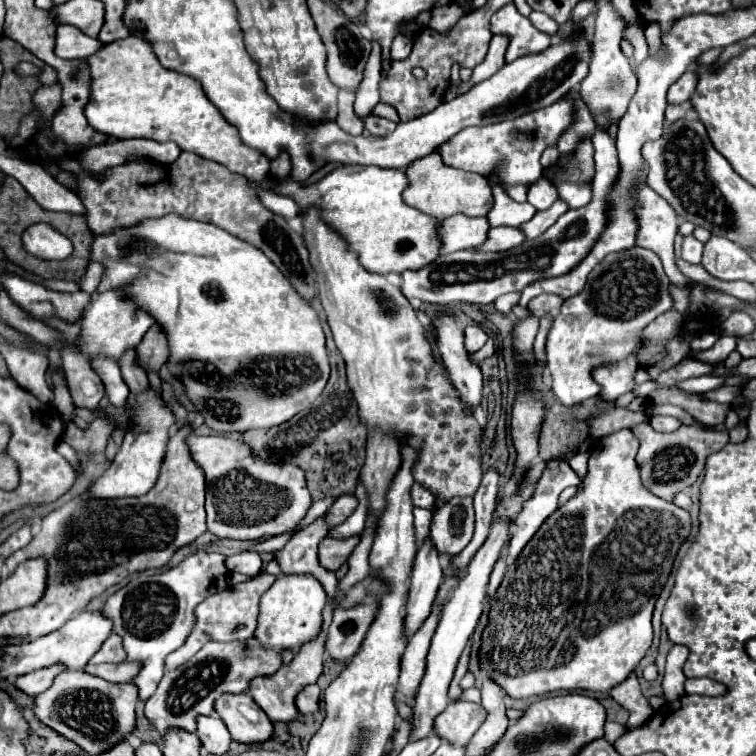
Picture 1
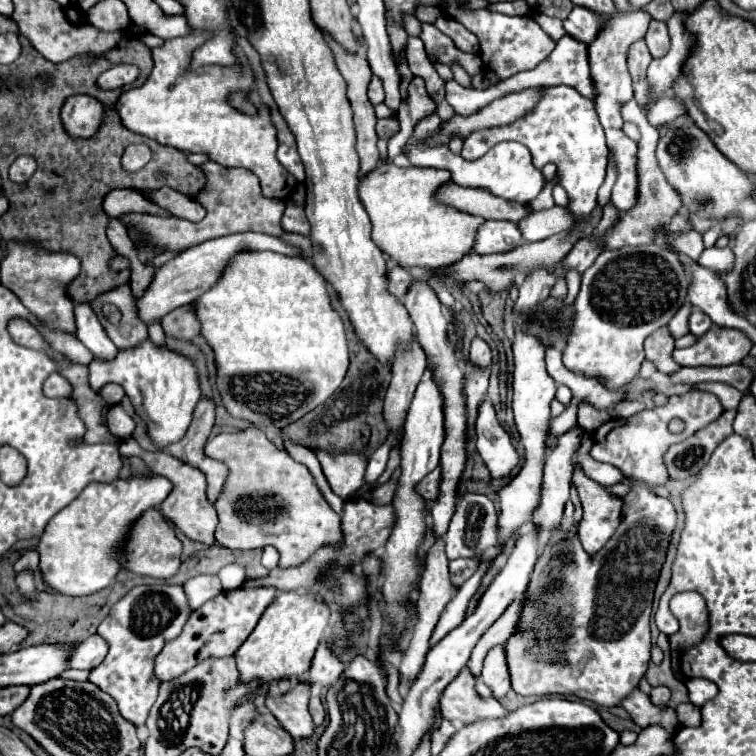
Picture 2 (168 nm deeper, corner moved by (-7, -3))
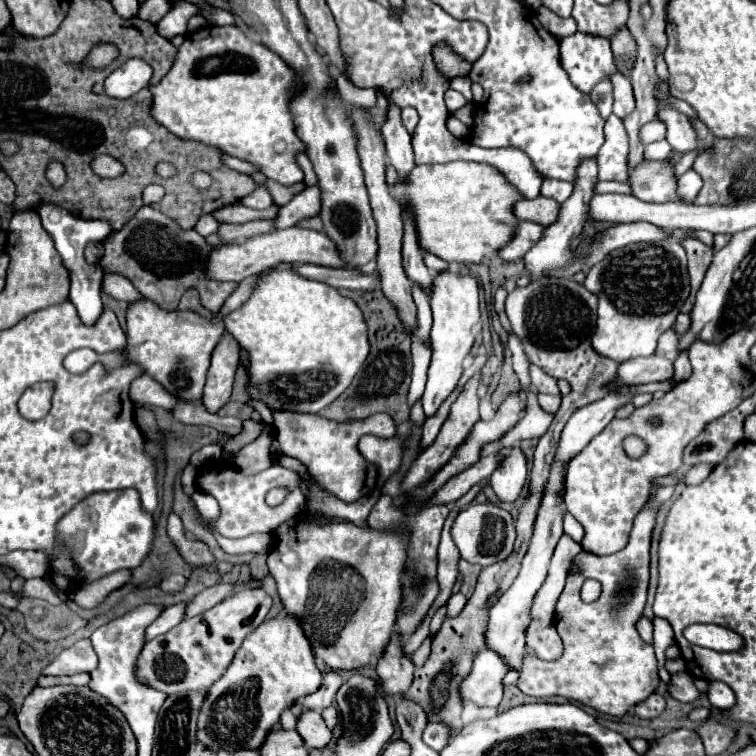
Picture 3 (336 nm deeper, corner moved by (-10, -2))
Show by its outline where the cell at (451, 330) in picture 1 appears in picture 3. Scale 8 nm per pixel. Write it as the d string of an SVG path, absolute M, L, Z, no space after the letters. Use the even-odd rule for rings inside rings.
M506 447L502 449L502 453L508 453L508 457L492 473L490 485L500 501L514 503L520 497L520 491L526 483L526 459L520 447Z

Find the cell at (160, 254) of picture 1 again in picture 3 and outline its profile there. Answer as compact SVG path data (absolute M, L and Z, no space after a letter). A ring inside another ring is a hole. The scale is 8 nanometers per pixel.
M280 263L266 273L252 297L226 319L226 331L232 333L242 349L250 353L250 373L248 393L254 401L262 401L270 409L296 411L296 413L318 413L322 407L330 405L342 391L352 383L354 375L368 357L368 327L360 307L342 297L334 287L318 281L304 279L296 275L288 263Z

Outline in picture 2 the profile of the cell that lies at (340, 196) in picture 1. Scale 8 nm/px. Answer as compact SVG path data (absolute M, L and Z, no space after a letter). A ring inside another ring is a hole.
M379 164L373 172L359 176L357 192L371 218L373 242L387 258L395 260L397 266L437 270L455 264L471 252L477 226L483 224L483 220L449 206L439 206L433 200L437 186L449 178L451 174L447 170L419 166L399 168L395 164Z

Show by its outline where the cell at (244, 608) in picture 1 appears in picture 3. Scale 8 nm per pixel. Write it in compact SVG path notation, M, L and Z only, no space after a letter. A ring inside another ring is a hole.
M248 589L224 599L192 619L182 621L168 633L154 637L142 647L140 657L136 659L136 679L152 689L160 689L166 695L188 689L206 691L216 679L222 677L224 669L228 669L246 635L264 621L270 605L272 599L266 591Z

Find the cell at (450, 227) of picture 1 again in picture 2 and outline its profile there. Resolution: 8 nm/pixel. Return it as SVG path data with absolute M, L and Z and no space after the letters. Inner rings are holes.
M487 220L479 226L479 230L475 234L473 252L477 252L477 254L505 252L505 250L513 250L519 244L521 244L521 234L519 234L515 222Z

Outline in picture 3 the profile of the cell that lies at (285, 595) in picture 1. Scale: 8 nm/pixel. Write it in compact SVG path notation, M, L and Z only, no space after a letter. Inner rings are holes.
M296 617L264 621L244 639L226 673L208 689L198 717L196 739L214 753L220 749L258 751L266 735L280 725L282 711L292 707L300 697L320 689L320 685L322 673L314 665L312 647ZM206 737L212 737L212 743Z

